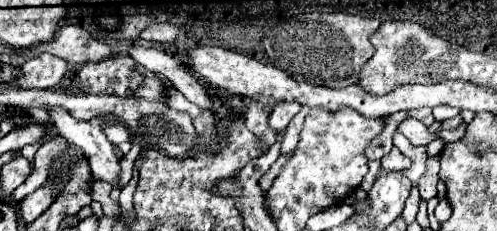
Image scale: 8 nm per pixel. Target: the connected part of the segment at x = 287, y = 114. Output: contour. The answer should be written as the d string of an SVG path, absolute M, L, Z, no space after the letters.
M279 102L273 106L271 116L269 116L269 126L277 132L281 128L287 128L287 124L291 122L291 118L299 112L299 104L297 102Z

